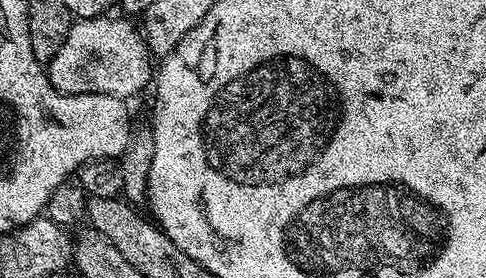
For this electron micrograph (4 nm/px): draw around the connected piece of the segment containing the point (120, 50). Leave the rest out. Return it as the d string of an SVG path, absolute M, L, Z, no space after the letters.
M111 16L78 18L72 22L65 43L47 63L48 78L55 89L67 94L109 94L131 99L150 86L153 59L140 28L128 18Z

